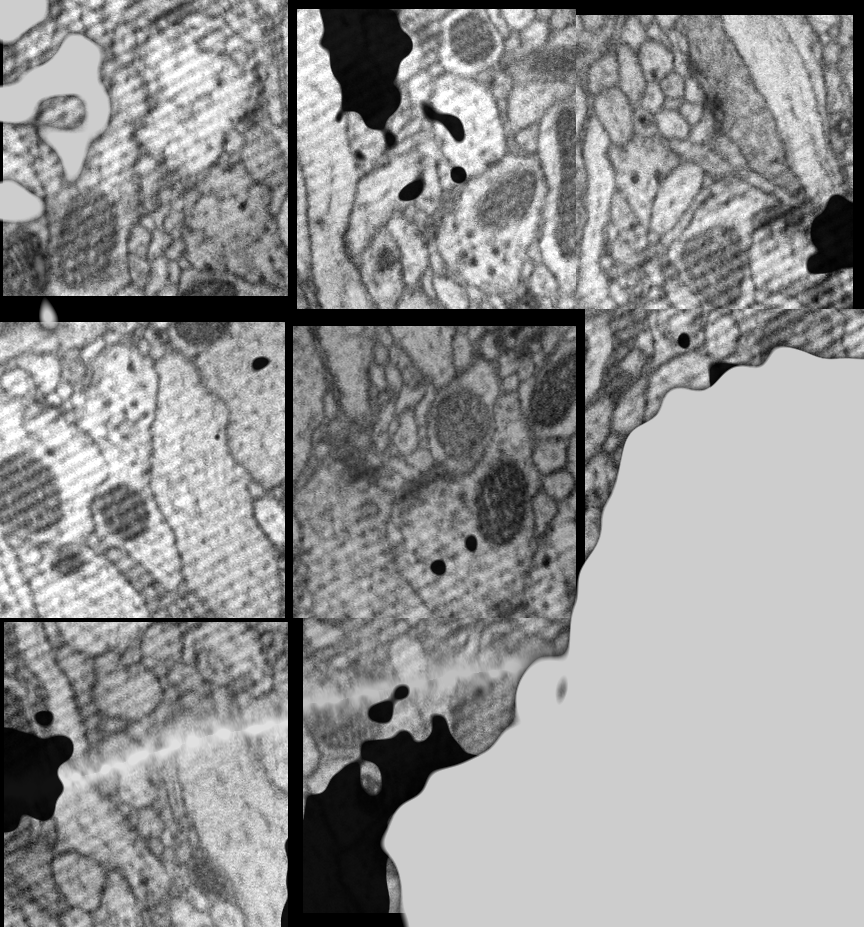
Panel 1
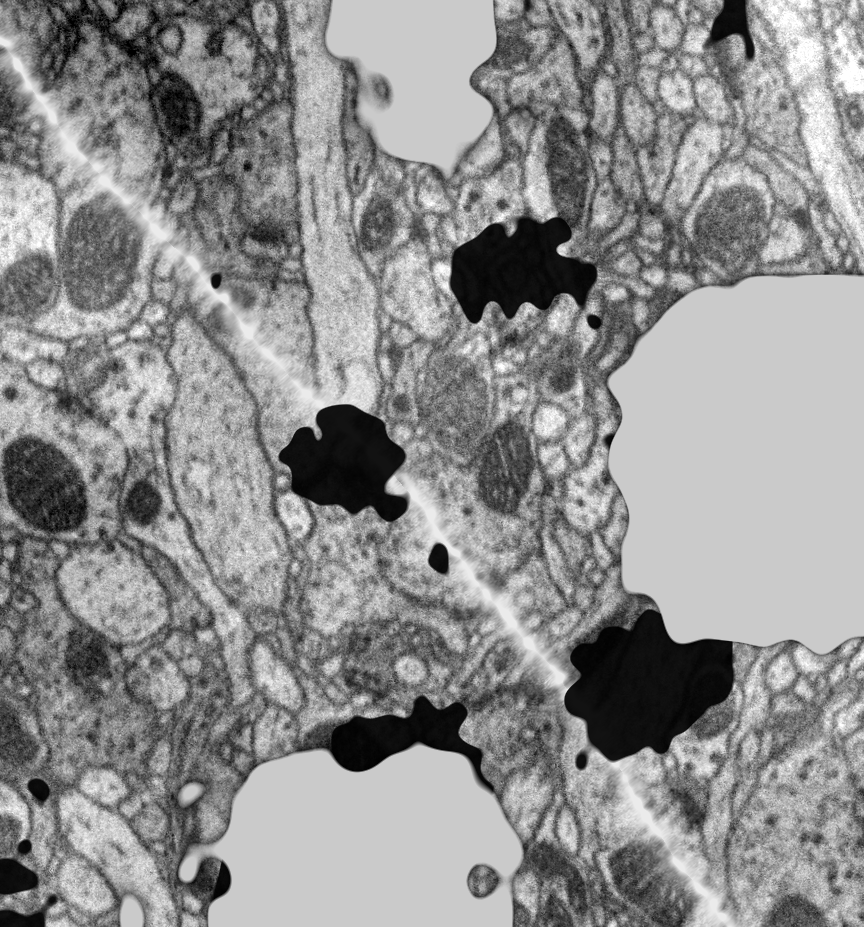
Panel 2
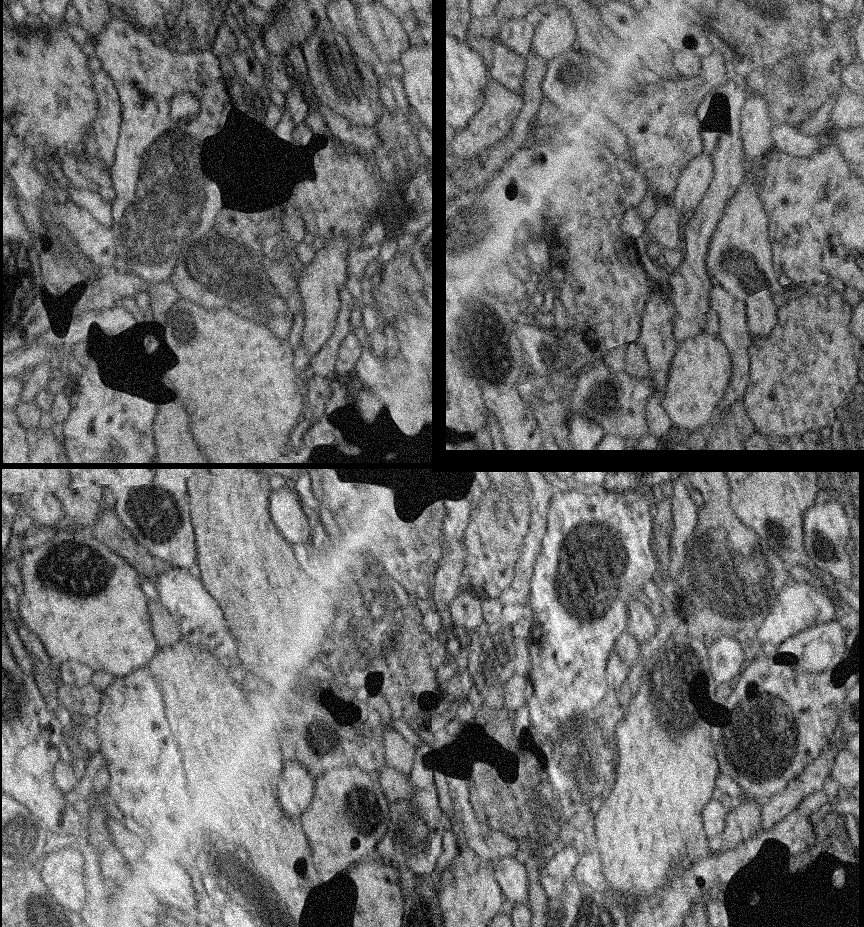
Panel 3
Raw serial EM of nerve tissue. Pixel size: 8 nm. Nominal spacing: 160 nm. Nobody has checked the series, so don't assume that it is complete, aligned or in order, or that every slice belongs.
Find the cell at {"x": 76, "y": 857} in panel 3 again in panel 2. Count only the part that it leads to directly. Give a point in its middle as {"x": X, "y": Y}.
{"x": 80, "y": 884}

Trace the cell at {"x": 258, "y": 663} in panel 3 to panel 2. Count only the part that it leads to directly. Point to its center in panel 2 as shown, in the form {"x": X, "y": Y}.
{"x": 220, "y": 475}

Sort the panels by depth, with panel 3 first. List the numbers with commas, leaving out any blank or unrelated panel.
3, 1, 2

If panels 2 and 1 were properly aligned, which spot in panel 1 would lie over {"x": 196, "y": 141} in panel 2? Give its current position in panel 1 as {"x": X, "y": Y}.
{"x": 196, "y": 136}

